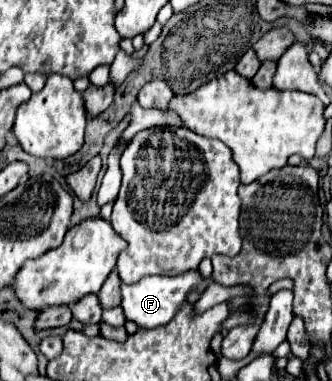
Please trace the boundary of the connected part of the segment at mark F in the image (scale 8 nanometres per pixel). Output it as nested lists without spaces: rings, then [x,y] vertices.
[[[197,270],[179,274],[179,276],[145,276],[141,278],[137,284],[123,284],[121,286],[121,308],[125,314],[127,322],[135,322],[139,328],[157,328],[157,326],[165,326],[175,312],[179,310],[179,306],[187,300],[187,294],[191,288],[195,288],[199,282],[203,282],[201,274]]]

